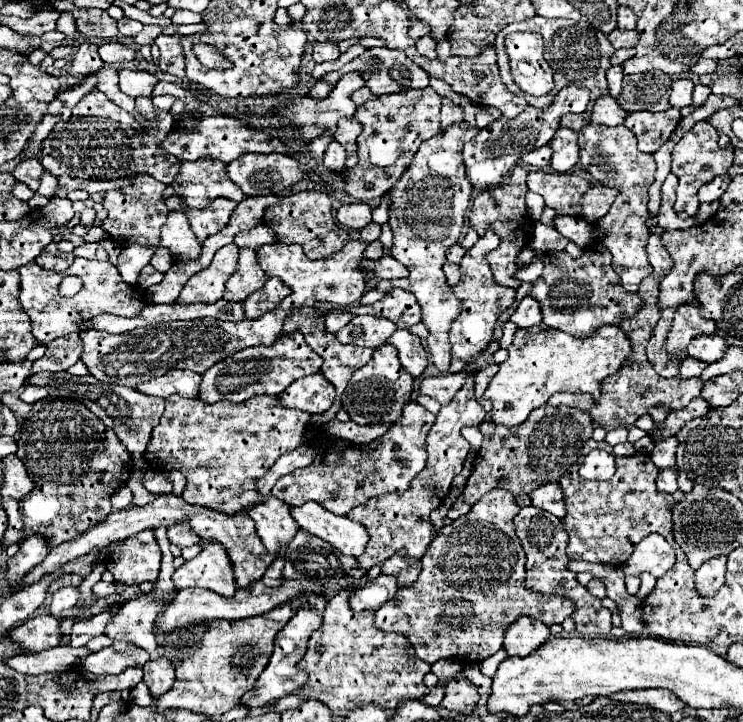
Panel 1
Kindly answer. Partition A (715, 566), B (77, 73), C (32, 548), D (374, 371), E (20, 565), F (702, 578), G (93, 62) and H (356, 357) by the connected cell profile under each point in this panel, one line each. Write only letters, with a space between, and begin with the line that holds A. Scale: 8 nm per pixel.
A F
B G
C E
D
H

